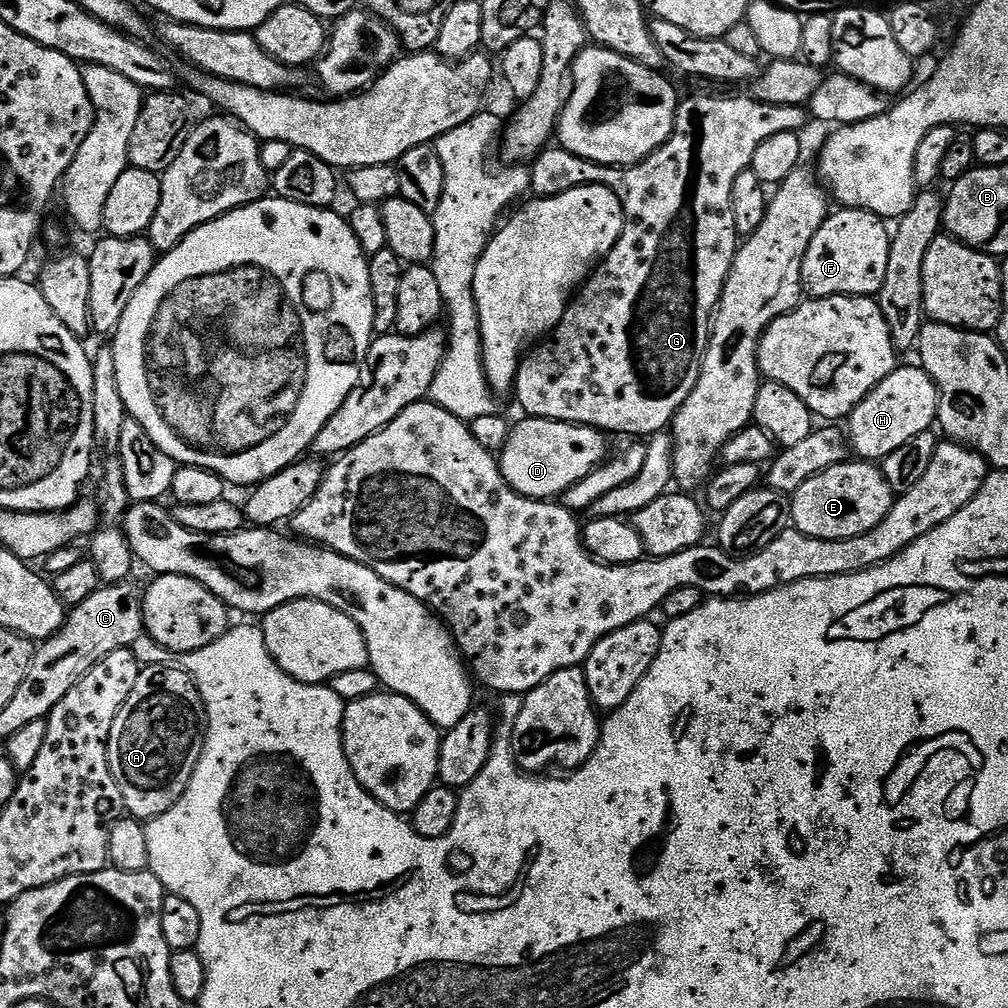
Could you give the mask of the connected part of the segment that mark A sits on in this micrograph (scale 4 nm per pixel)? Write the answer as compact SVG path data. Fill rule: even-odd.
M149 664L141 667L138 683L126 706L114 718L114 730L110 730L108 753L110 770L122 790L124 807L129 817L141 822L153 820L155 816L166 814L178 798L190 786L190 778L204 752L204 734L208 731L208 716L204 713L204 703L196 682L189 673L171 664Z

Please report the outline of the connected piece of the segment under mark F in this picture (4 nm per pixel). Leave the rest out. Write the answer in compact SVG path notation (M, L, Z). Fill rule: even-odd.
M841 207L836 211L825 220L818 234L814 234L806 250L806 258L802 262L801 289L812 298L875 297L882 290L882 282L886 282L886 262L890 262L892 237L889 225L867 208Z

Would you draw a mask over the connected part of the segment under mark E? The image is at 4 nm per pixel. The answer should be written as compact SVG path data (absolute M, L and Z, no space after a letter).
M845 462L835 464L826 470L819 472L814 478L802 482L796 492L791 493L792 502L792 524L802 533L810 538L819 540L845 540L846 538L858 538L886 518L890 514L894 493L890 482L886 482L883 471L872 462Z

